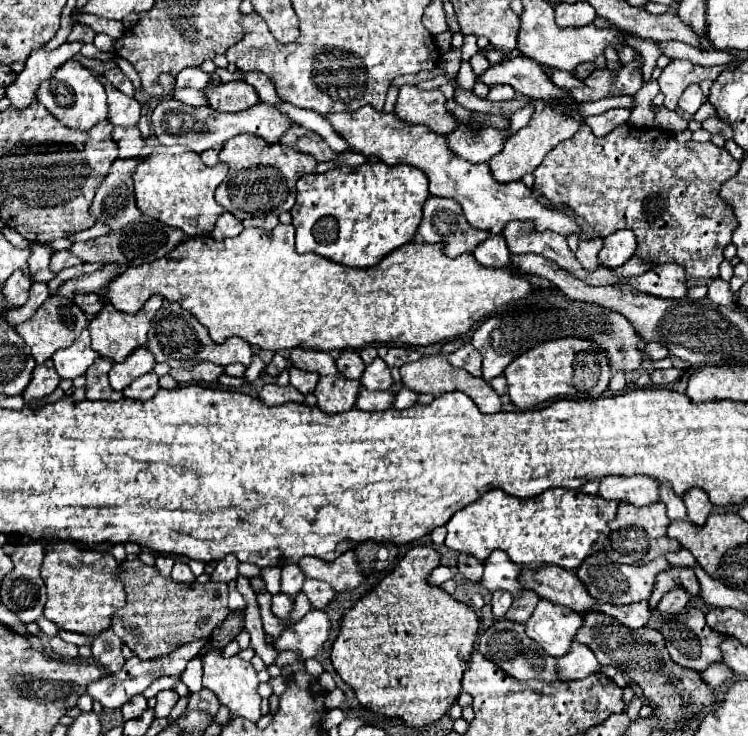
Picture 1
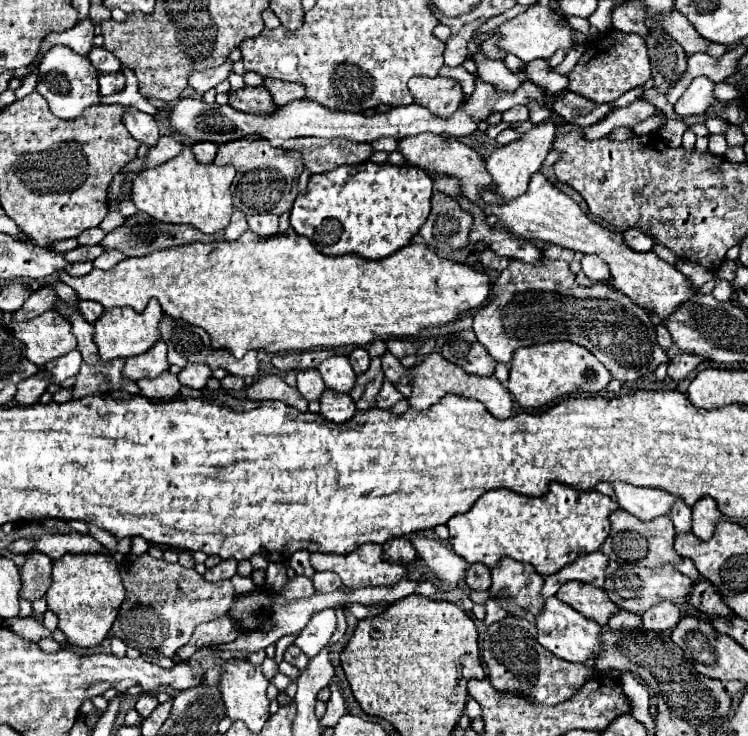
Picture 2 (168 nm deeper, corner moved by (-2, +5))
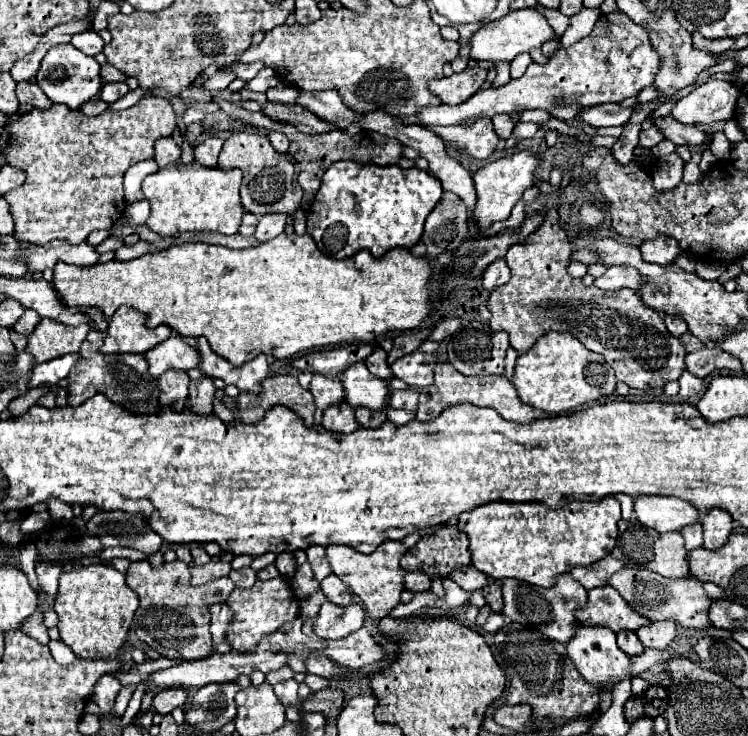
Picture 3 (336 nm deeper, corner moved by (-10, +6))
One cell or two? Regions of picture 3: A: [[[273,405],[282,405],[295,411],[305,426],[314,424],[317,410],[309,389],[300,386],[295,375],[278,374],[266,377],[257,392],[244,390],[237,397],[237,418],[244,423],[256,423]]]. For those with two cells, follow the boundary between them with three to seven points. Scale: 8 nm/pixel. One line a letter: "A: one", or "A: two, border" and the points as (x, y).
A: one

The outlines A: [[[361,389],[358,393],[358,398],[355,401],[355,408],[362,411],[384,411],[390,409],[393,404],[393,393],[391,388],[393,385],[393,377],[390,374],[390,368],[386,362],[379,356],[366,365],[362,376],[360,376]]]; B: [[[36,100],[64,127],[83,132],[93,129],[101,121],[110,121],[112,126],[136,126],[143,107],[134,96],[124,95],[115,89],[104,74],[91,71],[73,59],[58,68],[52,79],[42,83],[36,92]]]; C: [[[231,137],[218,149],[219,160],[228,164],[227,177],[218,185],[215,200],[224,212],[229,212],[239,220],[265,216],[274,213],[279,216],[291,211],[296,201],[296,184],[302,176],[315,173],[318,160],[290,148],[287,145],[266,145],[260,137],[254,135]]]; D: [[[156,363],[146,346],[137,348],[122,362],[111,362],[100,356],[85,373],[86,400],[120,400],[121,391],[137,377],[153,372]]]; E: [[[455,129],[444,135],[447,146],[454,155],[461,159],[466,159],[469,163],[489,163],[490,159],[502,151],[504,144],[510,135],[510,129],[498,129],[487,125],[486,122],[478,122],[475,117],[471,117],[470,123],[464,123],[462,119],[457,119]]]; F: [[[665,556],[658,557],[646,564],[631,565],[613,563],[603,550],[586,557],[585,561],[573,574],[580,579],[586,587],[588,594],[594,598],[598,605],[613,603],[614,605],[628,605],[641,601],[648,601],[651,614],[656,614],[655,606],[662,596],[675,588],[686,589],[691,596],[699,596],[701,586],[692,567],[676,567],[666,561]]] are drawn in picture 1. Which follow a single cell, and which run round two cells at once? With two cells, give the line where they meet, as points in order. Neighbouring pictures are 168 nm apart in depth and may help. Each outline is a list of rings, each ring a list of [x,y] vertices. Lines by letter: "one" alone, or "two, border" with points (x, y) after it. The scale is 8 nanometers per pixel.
A: two, border (361, 387), (375, 389), (389, 390)
B: two, border (91, 71), (105, 90), (108, 108), (107, 120)
C: one
D: two, border (113, 362), (107, 372), (107, 379), (109, 384), (120, 392)
E: one
F: two, border (670, 565), (656, 576), (649, 600)

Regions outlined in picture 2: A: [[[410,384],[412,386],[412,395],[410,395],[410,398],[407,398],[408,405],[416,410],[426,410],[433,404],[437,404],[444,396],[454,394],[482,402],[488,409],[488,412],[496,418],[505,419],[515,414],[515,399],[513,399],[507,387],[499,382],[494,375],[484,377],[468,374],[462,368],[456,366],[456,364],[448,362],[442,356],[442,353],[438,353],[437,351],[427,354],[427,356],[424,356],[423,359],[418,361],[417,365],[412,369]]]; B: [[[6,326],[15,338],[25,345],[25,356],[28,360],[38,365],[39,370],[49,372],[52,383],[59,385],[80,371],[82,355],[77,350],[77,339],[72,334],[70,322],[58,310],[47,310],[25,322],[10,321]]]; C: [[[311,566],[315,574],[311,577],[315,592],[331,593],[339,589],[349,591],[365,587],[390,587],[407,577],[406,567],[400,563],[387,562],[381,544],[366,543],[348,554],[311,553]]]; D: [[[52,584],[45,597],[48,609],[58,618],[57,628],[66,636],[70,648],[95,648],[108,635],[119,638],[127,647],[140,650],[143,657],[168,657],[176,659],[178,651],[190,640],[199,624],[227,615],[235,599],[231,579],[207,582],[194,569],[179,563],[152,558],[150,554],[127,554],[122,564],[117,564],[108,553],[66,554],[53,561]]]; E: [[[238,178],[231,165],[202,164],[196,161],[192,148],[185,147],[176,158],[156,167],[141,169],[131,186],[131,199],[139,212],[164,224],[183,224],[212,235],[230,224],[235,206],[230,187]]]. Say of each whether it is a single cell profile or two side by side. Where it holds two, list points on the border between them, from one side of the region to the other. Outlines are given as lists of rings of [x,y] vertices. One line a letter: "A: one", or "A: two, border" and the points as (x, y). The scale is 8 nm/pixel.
A: one
B: two, border (76, 349), (71, 349), (39, 367)
C: two, border (315, 571), (333, 571), (339, 577), (344, 588)
D: two, border (118, 564), (117, 570), (125, 594), (111, 625), (110, 634)
E: one

